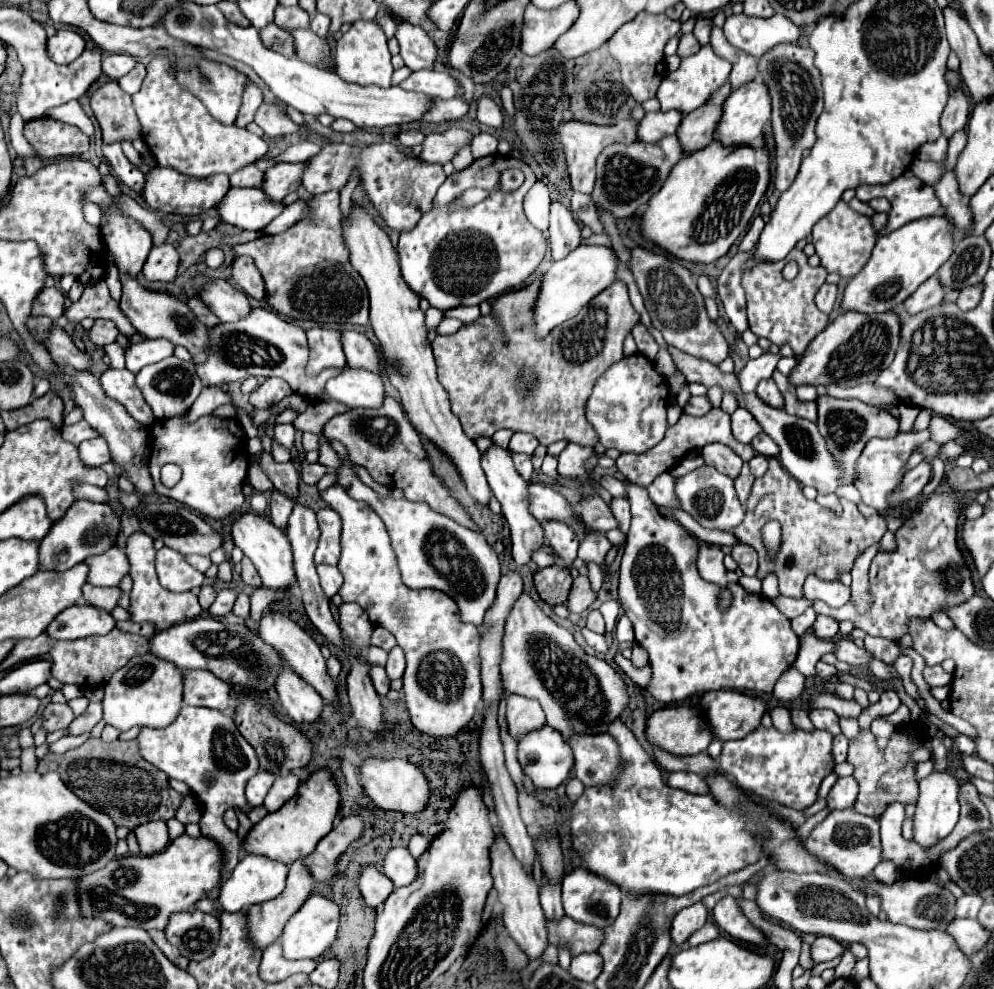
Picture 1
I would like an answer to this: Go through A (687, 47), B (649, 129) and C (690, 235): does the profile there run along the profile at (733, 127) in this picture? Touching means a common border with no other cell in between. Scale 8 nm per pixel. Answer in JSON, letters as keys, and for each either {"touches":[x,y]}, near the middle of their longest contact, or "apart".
{"A":"apart","B":"apart","C":{"touches":[726,147]}}

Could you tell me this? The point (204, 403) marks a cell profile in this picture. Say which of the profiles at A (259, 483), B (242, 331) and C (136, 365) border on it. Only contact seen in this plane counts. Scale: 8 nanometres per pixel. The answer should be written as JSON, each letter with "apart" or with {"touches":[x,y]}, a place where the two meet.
{"A":"apart","B":{"touches":[211,386]},"C":"apart"}

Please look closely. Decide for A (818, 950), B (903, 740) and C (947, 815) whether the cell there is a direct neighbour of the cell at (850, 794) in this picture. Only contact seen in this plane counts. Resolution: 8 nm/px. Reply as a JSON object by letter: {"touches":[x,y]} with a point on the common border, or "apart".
{"A":"apart","B":{"touches":[858,789]},"C":"apart"}

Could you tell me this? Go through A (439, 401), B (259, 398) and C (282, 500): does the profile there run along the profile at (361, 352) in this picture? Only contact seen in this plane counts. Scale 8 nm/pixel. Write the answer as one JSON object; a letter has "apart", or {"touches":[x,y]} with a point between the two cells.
{"A":{"touches":[381,352]},"B":"apart","C":"apart"}

